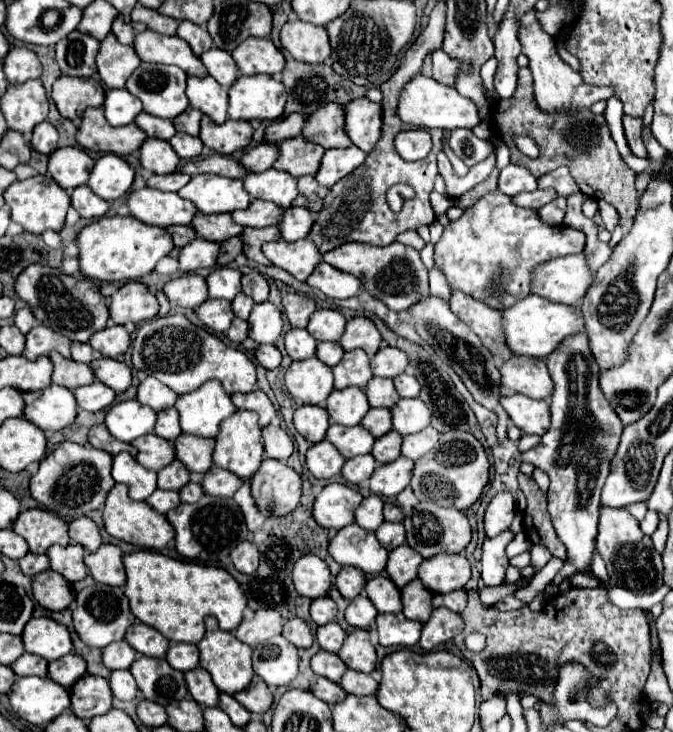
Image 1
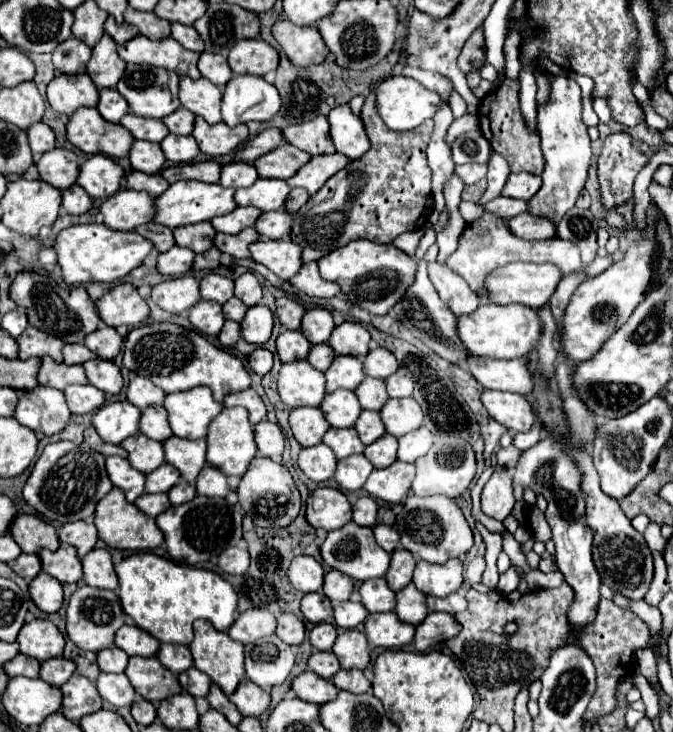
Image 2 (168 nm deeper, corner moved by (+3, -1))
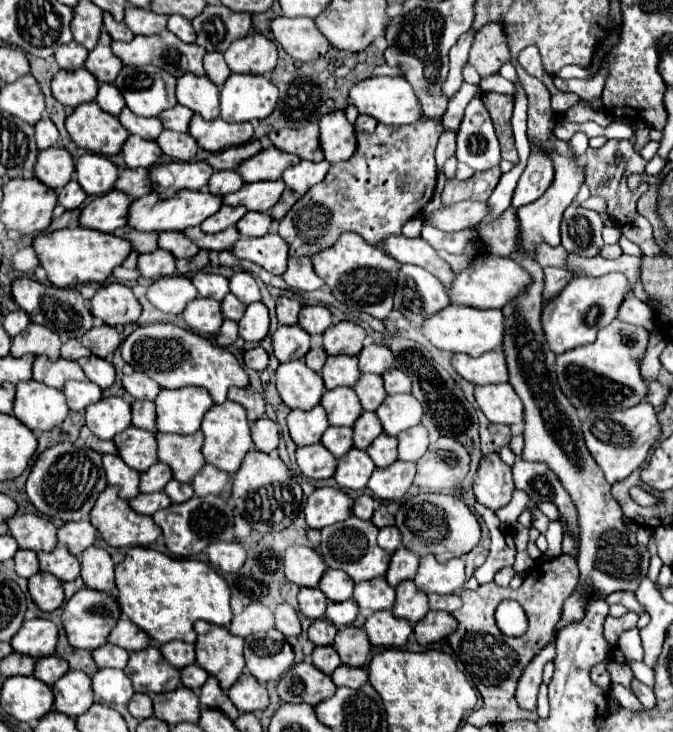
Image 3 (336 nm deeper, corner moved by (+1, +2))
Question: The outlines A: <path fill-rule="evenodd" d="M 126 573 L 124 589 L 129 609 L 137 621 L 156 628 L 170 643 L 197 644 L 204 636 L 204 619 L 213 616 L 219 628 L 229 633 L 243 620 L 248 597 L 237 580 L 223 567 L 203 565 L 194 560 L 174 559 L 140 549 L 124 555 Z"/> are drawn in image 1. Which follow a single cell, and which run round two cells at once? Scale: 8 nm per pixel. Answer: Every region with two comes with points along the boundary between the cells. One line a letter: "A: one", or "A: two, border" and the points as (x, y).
A: one

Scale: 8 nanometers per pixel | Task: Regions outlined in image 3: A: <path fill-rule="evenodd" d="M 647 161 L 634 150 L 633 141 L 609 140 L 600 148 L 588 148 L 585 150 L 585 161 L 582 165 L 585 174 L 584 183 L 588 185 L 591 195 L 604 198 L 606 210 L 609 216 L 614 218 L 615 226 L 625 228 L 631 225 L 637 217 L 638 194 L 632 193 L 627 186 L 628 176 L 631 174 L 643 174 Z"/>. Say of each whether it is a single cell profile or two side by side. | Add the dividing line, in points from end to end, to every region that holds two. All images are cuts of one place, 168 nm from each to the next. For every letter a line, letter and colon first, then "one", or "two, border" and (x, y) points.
A: one

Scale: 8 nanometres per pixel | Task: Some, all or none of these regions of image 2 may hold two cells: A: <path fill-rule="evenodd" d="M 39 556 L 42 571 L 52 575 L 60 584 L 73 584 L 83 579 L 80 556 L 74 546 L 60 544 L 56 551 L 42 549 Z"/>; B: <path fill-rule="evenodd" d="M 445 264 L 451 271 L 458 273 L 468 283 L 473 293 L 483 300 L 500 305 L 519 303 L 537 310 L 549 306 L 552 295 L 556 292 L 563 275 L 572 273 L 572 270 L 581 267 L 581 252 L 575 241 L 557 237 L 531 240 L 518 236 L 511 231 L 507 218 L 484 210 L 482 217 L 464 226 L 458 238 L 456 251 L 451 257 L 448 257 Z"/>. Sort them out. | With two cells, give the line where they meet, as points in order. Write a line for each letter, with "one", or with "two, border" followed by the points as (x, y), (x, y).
A: one
B: two, border (563, 274), (551, 262), (510, 262), (499, 266), (486, 278), (485, 300)

